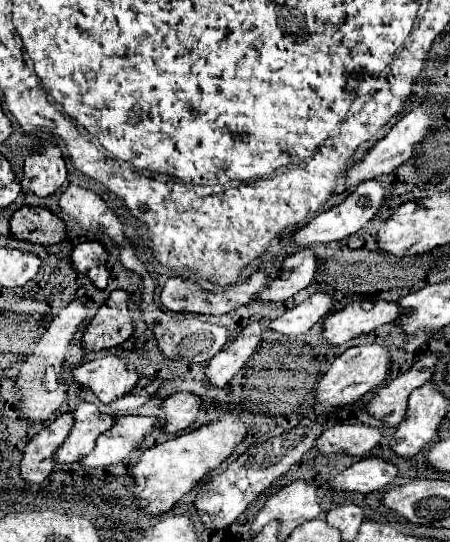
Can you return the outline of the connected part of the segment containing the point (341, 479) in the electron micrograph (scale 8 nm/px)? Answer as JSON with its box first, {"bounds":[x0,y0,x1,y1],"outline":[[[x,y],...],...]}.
{"bounds":[329,459,397,493],"outline":[[[361,459],[329,481],[331,491],[373,493],[397,477],[397,467],[383,459]]]}

